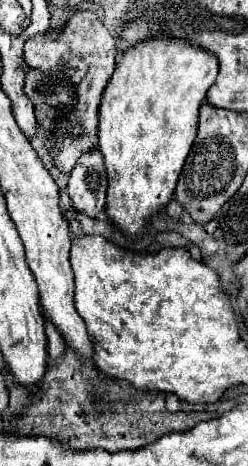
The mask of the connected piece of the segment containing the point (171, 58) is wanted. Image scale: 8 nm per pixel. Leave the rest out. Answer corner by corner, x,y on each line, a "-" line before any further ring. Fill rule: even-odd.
146,38
122,52
114,74
100,102
98,138
108,172
108,218
126,234
146,232
148,218
154,216
174,194
180,170
192,148
198,126
198,110
206,102
206,92
218,74
218,60
202,46
192,46
184,38

